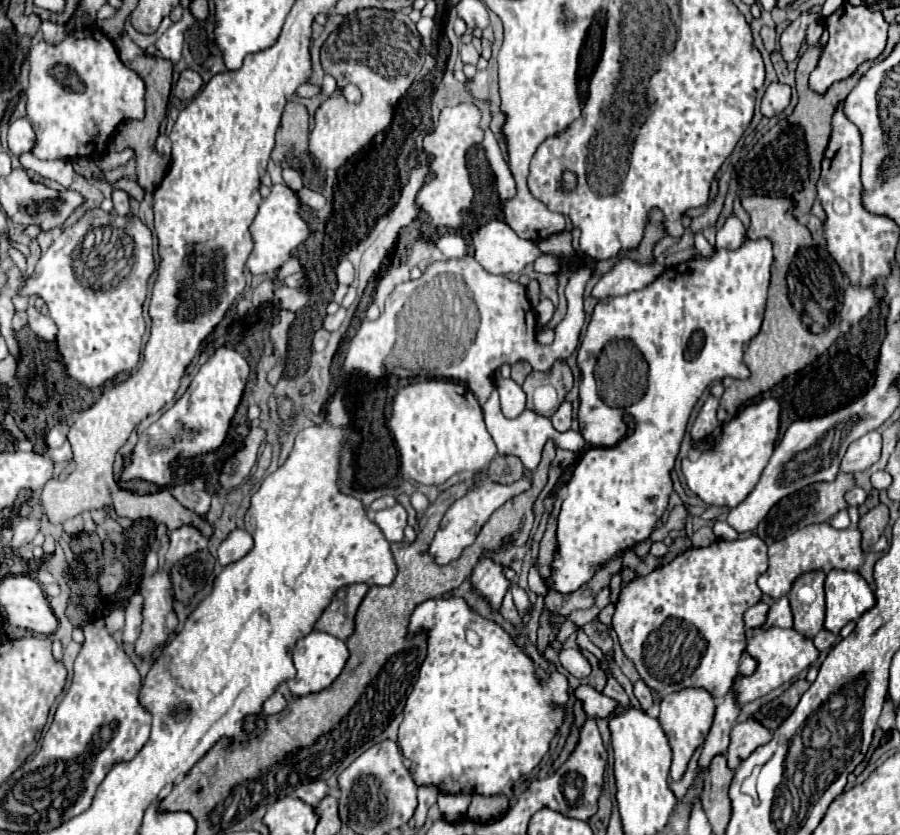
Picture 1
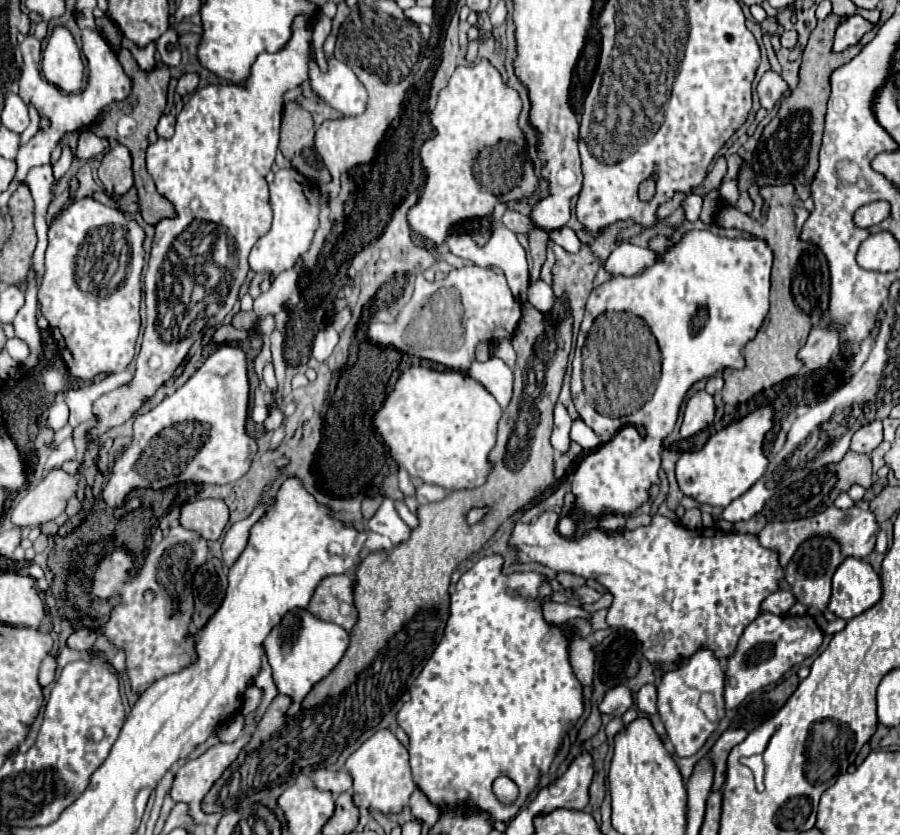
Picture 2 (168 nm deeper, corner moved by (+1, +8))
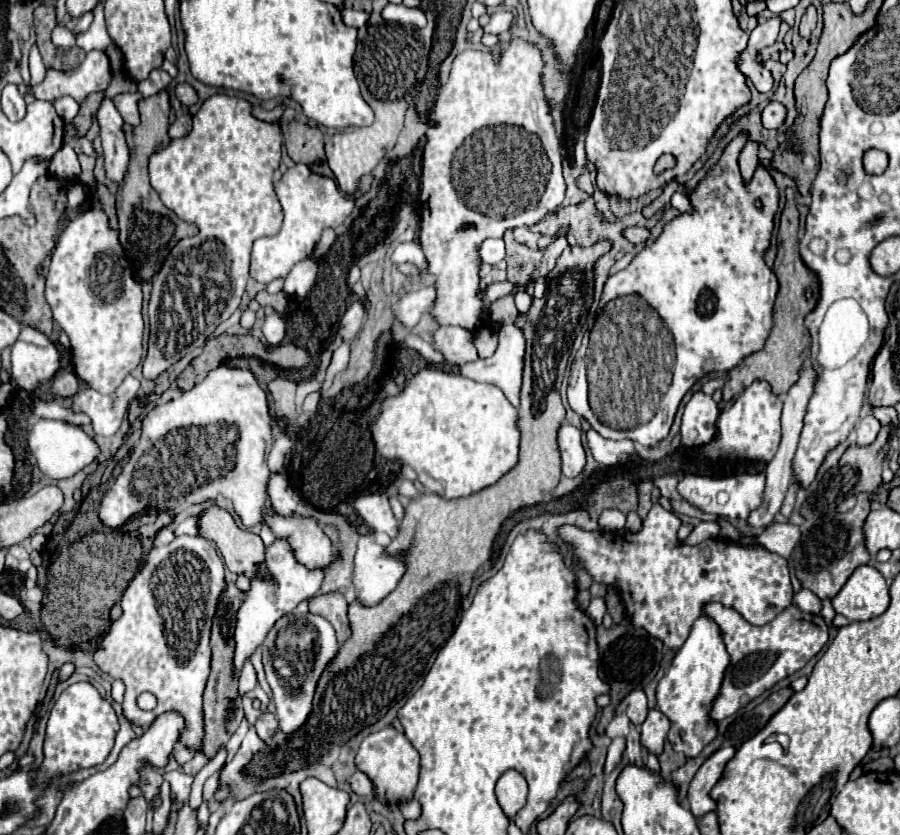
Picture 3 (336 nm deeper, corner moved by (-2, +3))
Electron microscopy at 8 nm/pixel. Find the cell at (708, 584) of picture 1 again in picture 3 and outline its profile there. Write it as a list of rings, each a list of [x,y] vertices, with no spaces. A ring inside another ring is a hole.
[[[654,505],[638,533],[586,531],[576,525],[556,529],[582,569],[594,579],[614,585],[634,627],[646,629],[668,649],[678,651],[692,623],[704,615],[704,603],[724,603],[748,623],[770,623],[792,603],[788,561],[762,547],[740,545],[726,539],[708,539],[700,545],[680,545],[676,533],[682,521],[676,513]]]

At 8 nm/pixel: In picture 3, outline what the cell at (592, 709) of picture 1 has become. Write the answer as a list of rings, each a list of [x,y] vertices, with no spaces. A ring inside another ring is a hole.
[[[640,689],[640,691],[628,693],[620,701],[620,707],[616,707],[616,715],[626,715],[634,725],[642,725],[646,715],[648,715],[648,705],[646,705],[644,691]]]

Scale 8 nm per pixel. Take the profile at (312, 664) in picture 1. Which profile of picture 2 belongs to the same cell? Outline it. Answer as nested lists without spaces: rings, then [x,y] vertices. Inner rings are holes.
[[[297,610],[285,616],[283,622],[271,630],[264,645],[279,694],[289,696],[293,706],[299,708],[313,684],[325,678],[339,664],[349,646],[349,634],[333,622],[315,618],[309,610]]]

